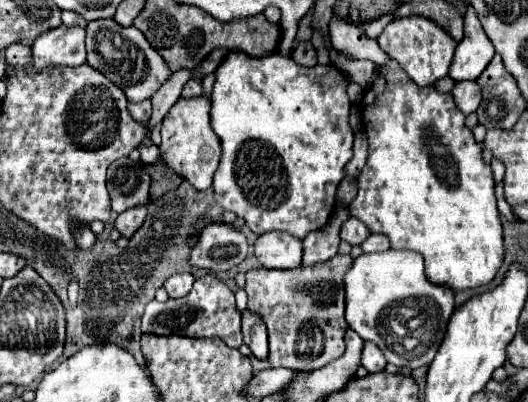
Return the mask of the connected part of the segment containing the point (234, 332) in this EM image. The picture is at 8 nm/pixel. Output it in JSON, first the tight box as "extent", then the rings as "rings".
{"extent":[142,275,242,347],"rings":[[[204,275],[194,281],[190,293],[180,299],[168,299],[160,303],[152,299],[146,305],[142,315],[142,333],[156,335],[186,335],[186,337],[220,337],[228,347],[240,347],[242,329],[240,329],[242,313],[234,303],[234,293],[218,281],[218,277]]]}

